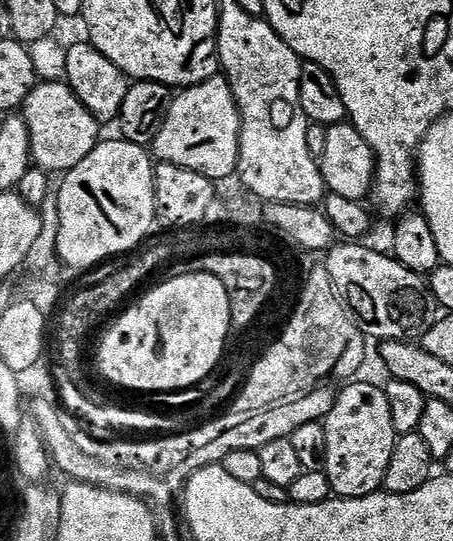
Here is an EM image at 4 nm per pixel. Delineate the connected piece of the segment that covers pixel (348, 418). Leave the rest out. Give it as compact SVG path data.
M348 382L339 389L330 414L322 423L326 430L326 462L323 472L330 478L330 486L337 497L361 500L381 491L386 478L386 466L394 455L398 439L390 402L383 387L376 384Z

